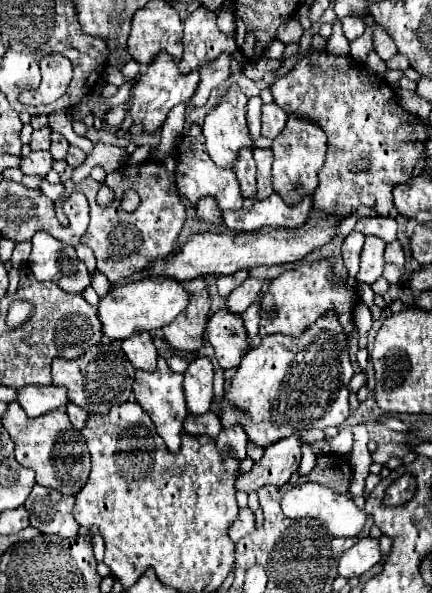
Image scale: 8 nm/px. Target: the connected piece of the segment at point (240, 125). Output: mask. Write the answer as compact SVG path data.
M230 87L230 91L224 97L224 101L218 103L206 115L206 121L202 125L202 133L206 137L206 147L208 147L210 159L218 167L234 167L238 151L254 147L250 131L248 131L248 121L246 121L246 103L248 103L248 99L244 97L244 93L238 87Z

